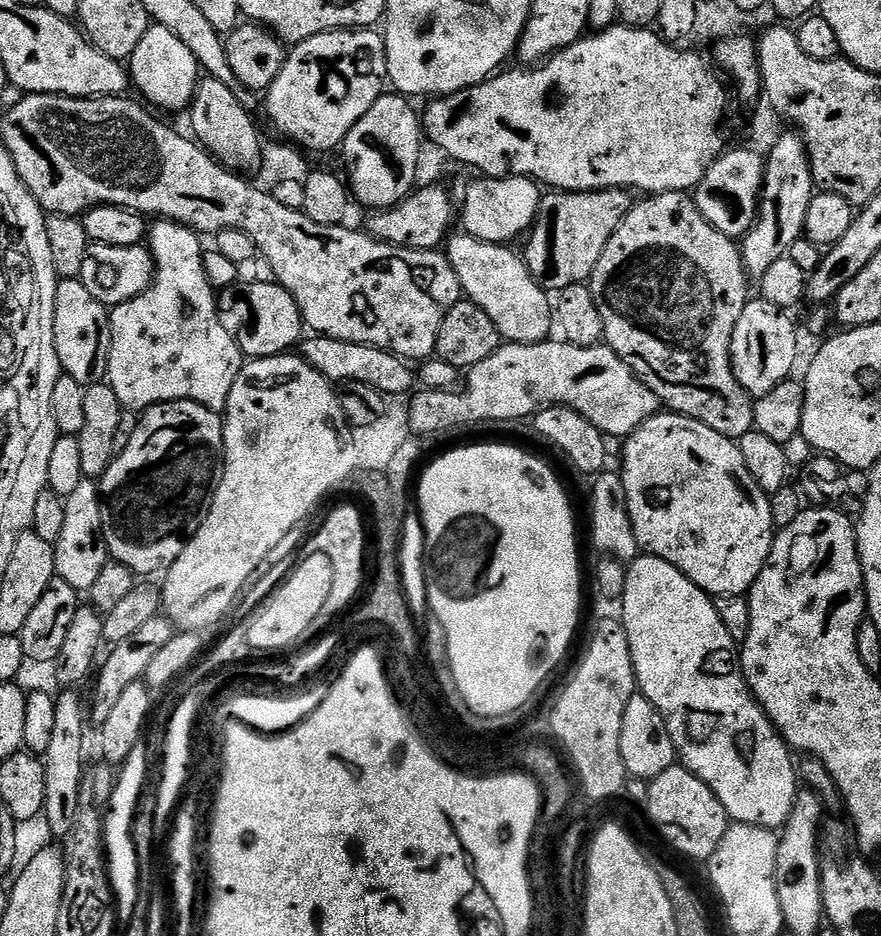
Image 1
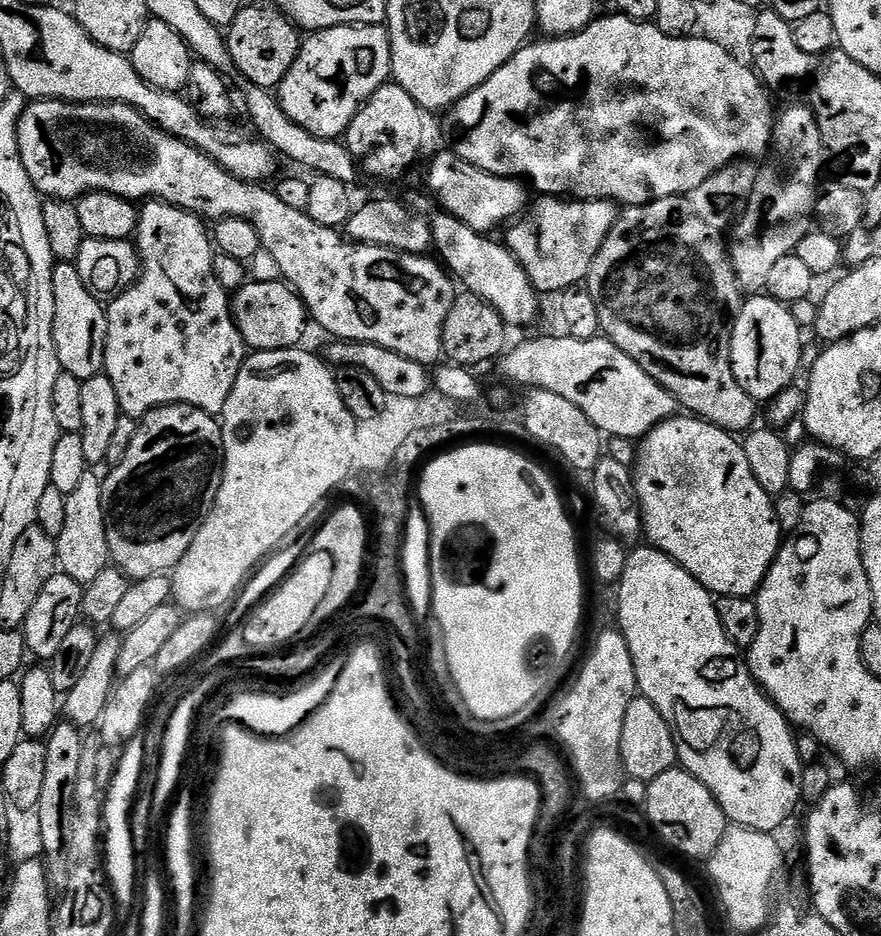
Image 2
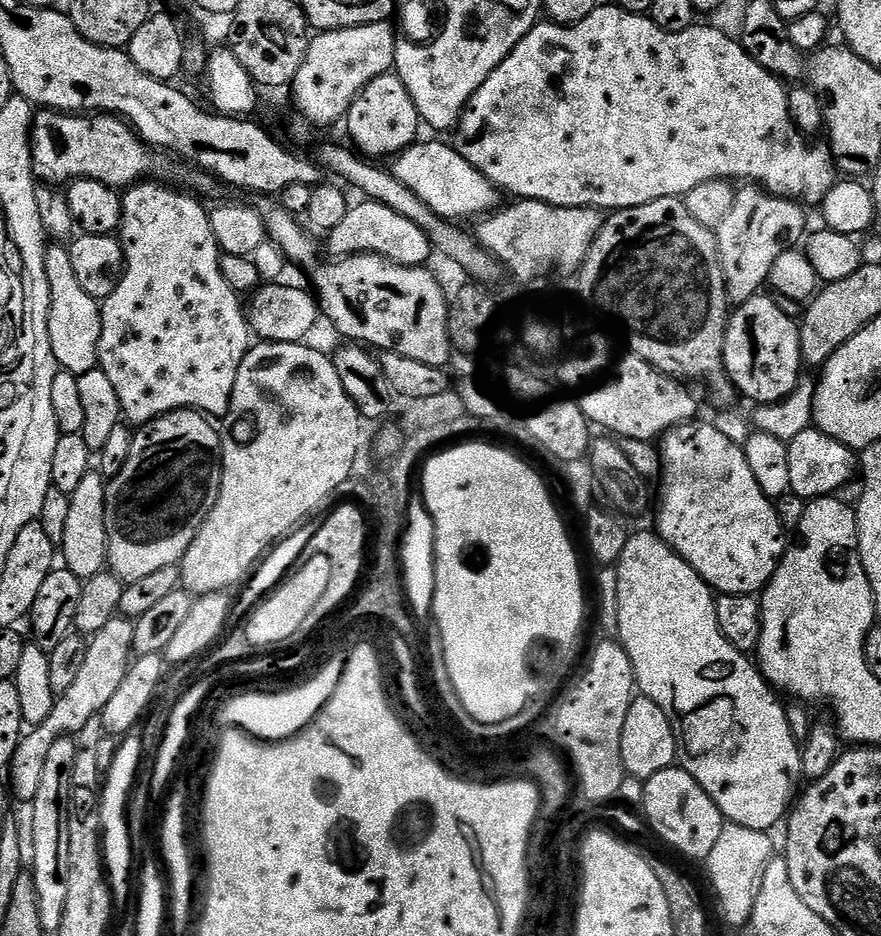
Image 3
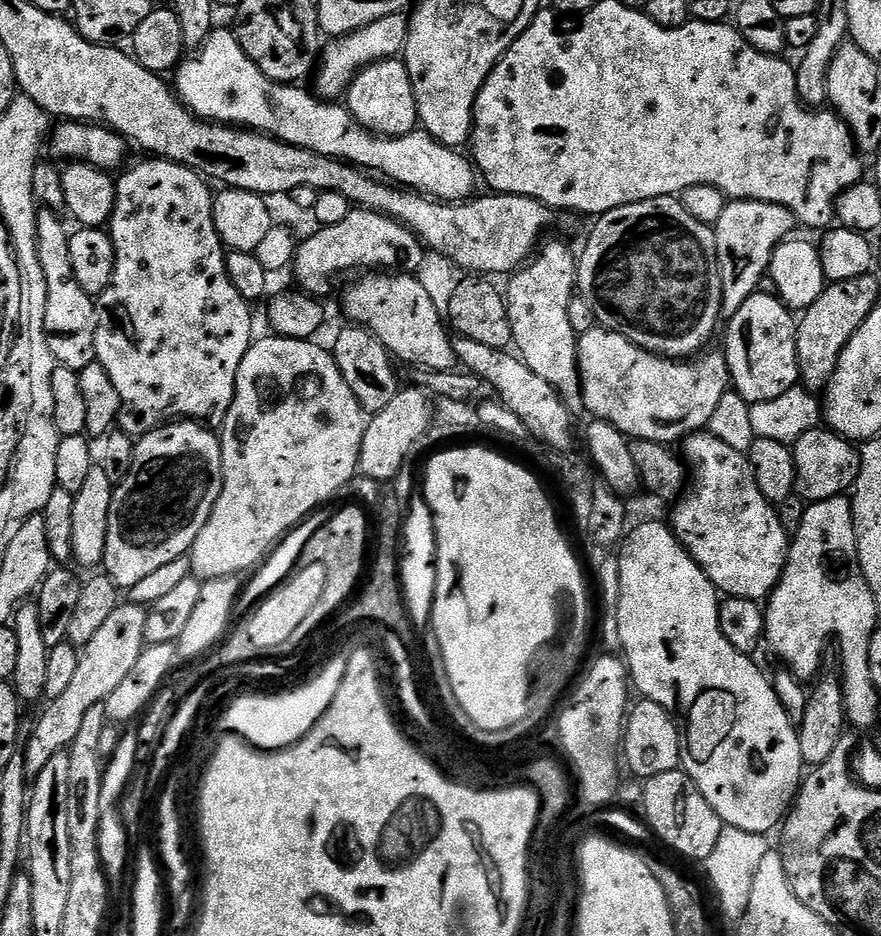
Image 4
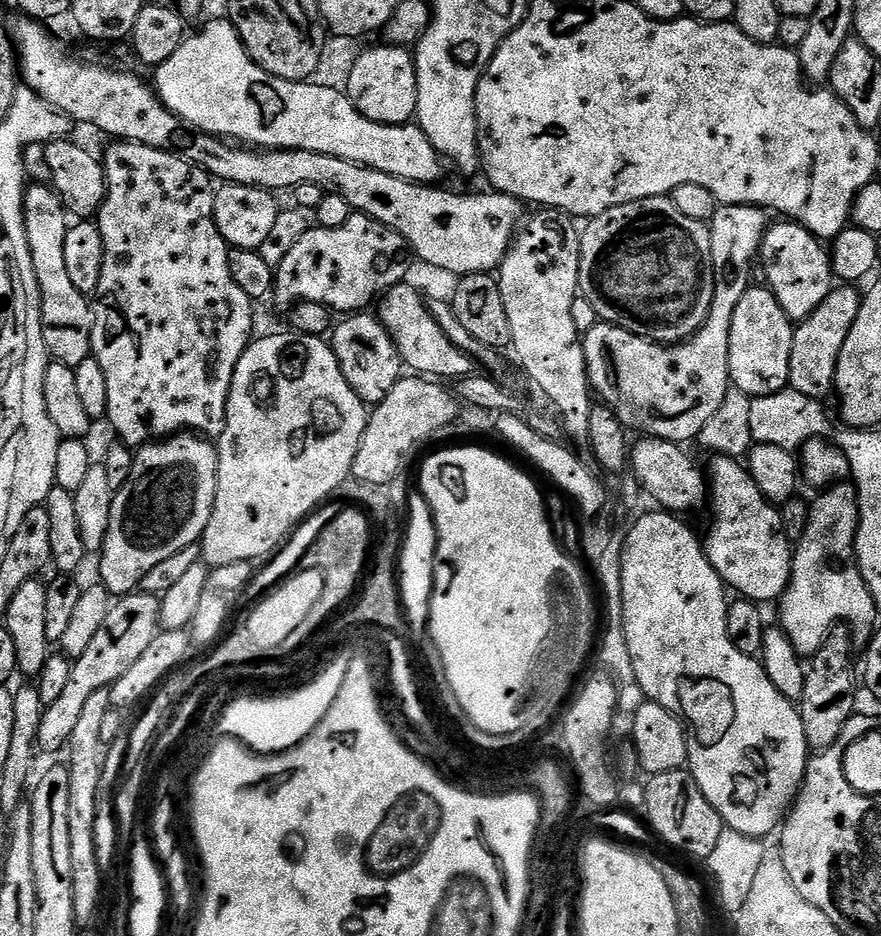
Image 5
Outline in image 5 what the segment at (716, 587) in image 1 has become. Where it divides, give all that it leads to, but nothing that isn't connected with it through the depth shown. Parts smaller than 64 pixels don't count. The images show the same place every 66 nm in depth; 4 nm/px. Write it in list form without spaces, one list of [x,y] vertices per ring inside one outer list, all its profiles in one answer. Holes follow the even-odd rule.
[[[717,455],[710,474],[710,500],[712,496],[712,525],[708,528],[708,537],[703,537],[704,553],[708,555],[710,566],[729,589],[736,591],[737,597],[753,602],[764,600],[779,601],[792,577],[793,545],[784,535],[782,516],[773,505],[756,489],[747,467],[739,459]]]

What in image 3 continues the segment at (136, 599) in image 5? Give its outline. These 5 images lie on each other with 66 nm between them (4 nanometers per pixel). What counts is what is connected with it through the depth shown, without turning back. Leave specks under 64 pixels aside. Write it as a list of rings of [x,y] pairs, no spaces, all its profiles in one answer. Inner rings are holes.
[[[117,614],[113,620],[106,622],[98,634],[88,640],[86,659],[70,690],[56,697],[54,710],[50,710],[50,718],[46,722],[35,725],[20,737],[18,750],[14,750],[12,765],[6,769],[6,780],[10,792],[17,800],[31,802],[36,799],[42,783],[42,773],[46,767],[46,757],[54,742],[75,737],[90,722],[90,718],[100,715],[100,711],[110,702],[110,698],[122,686],[122,678],[126,678],[128,669],[134,659],[134,623],[127,616]]]

